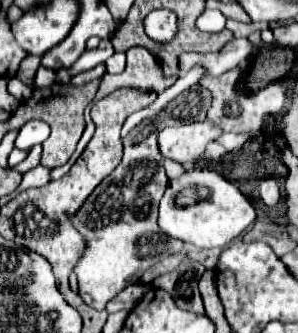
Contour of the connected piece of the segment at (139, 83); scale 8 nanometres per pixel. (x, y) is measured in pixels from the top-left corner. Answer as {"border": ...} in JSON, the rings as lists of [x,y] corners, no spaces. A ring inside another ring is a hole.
{"border":[[[144,47],[128,49],[126,59],[128,59],[126,69],[120,75],[106,75],[94,98],[106,97],[107,93],[120,89],[120,87],[134,87],[134,89],[142,89],[148,93],[150,91],[158,93],[176,81],[176,77],[164,75],[164,69],[158,57],[154,57]]]}

